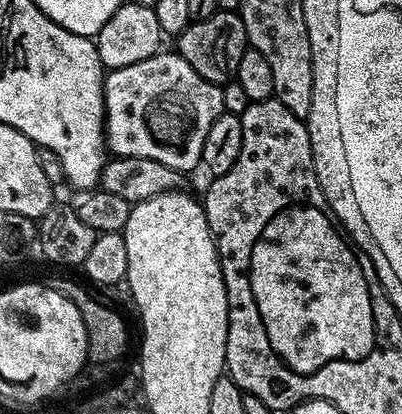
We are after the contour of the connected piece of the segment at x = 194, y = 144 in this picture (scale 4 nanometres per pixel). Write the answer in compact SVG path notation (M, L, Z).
M159 50L152 58L144 58L144 62L136 62L132 66L115 68L104 76L102 93L106 103L104 131L106 147L114 156L135 156L136 158L152 158L152 162L164 162L164 166L172 166L172 170L189 174L202 163L204 138L208 138L208 130L212 130L212 122L221 116L222 89L219 85L208 82L184 62L177 51Z

